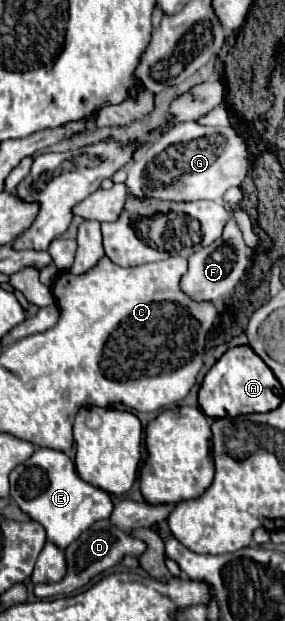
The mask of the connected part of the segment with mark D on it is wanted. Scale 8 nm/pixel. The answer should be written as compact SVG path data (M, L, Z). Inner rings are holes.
M102 519L98 523L94 523L92 527L88 527L66 551L66 565L68 571L64 575L64 579L60 583L48 583L48 585L36 585L34 587L34 595L38 599L50 599L50 597L58 597L58 595L68 595L68 593L76 593L78 589L82 589L84 585L88 585L88 581L92 581L96 575L104 573L106 569L122 563L124 557L132 555L132 557L140 557L146 551L146 543L132 537L128 531L118 529L114 523L110 523L108 519Z

